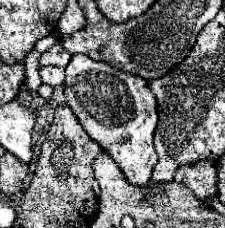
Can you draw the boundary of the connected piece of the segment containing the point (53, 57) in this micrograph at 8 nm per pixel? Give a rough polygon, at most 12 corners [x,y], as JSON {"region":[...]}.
{"region":[[57,41],[41,57],[43,65],[67,67],[71,55]]}

